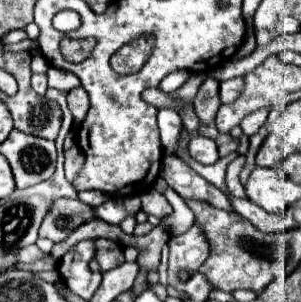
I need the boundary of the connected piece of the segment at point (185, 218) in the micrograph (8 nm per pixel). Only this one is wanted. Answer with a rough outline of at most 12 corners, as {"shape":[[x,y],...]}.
{"shape":[[172,188],[164,190],[174,208],[162,220],[172,236],[194,224],[194,214]]}

